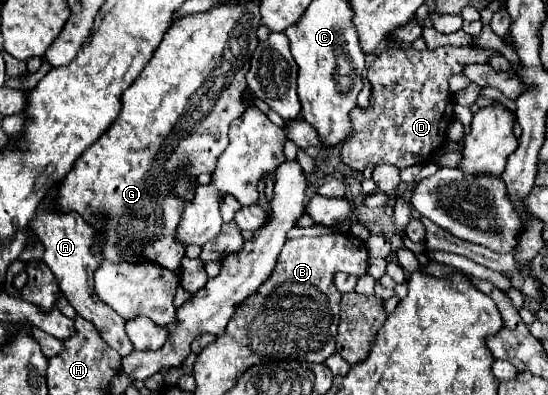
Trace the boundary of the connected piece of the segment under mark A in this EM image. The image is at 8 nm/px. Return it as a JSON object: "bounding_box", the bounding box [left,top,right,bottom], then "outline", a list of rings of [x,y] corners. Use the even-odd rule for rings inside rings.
{"bounding_box":[31,186,133,356],"outline":[[[53,186],[49,190],[49,196],[41,202],[35,218],[31,220],[31,230],[37,234],[37,238],[41,240],[41,244],[45,246],[45,256],[43,262],[51,268],[51,272],[57,278],[57,284],[63,292],[63,296],[69,300],[69,304],[77,310],[77,314],[85,320],[89,320],[99,336],[113,348],[119,352],[119,356],[127,356],[133,352],[131,340],[125,334],[125,320],[119,318],[119,314],[115,314],[115,310],[111,310],[105,302],[99,300],[99,296],[93,290],[93,272],[99,268],[99,260],[91,254],[91,246],[95,242],[95,234],[93,226],[89,226],[83,218],[79,218],[79,214],[71,212],[71,214],[61,214],[61,212],[53,212],[47,208],[49,198],[53,198],[57,192],[57,186]]]}

